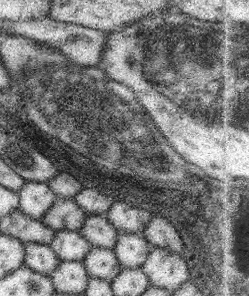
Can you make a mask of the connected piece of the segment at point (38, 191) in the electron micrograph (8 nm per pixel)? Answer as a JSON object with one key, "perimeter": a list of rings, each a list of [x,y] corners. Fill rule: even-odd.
{"perimeter":[[[24,181],[24,185],[18,190],[18,210],[33,220],[41,220],[41,217],[51,208],[57,197],[45,182]]]}

